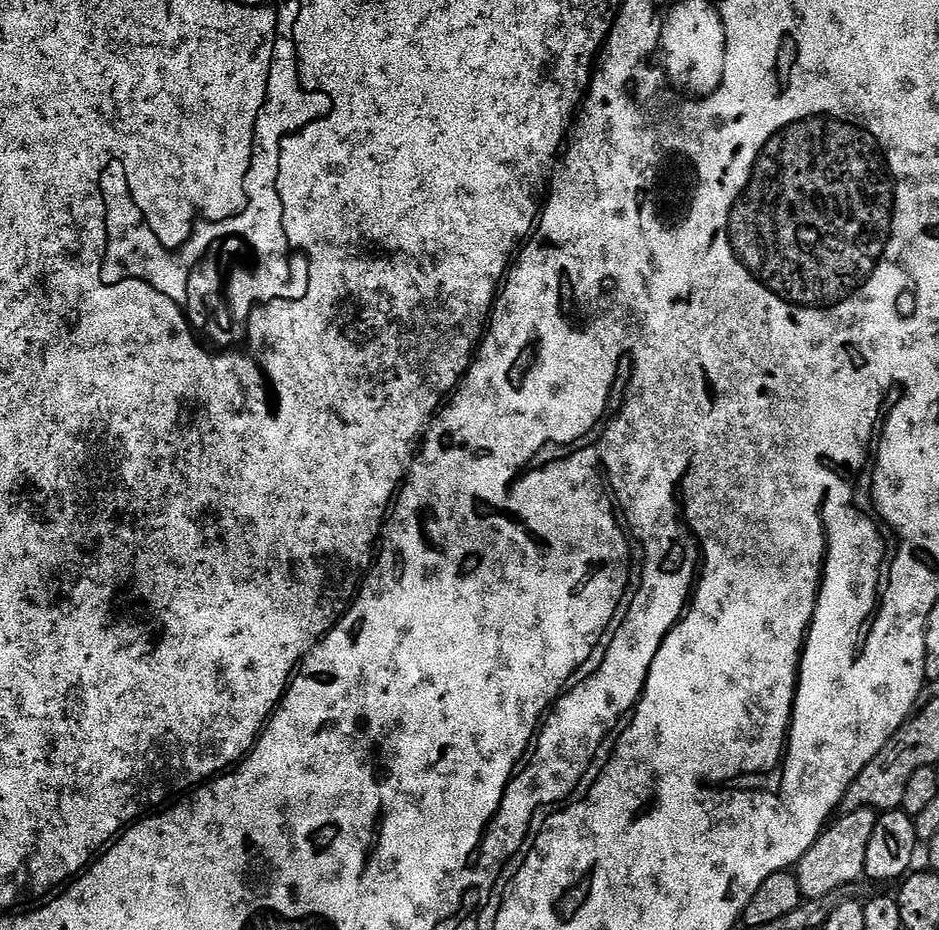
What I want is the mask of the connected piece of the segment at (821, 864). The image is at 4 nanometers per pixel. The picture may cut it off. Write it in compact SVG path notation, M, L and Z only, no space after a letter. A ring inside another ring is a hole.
M859 808L837 815L829 823L794 869L801 897L821 900L826 894L840 892L843 884L852 884L864 876L866 846L870 846L870 834L874 834L877 815L874 808Z

